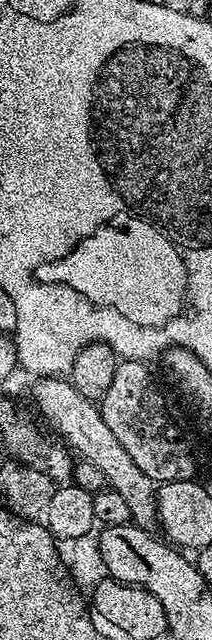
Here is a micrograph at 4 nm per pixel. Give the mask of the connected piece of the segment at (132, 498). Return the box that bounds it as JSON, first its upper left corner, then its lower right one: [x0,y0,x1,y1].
[31,377,158,531]

